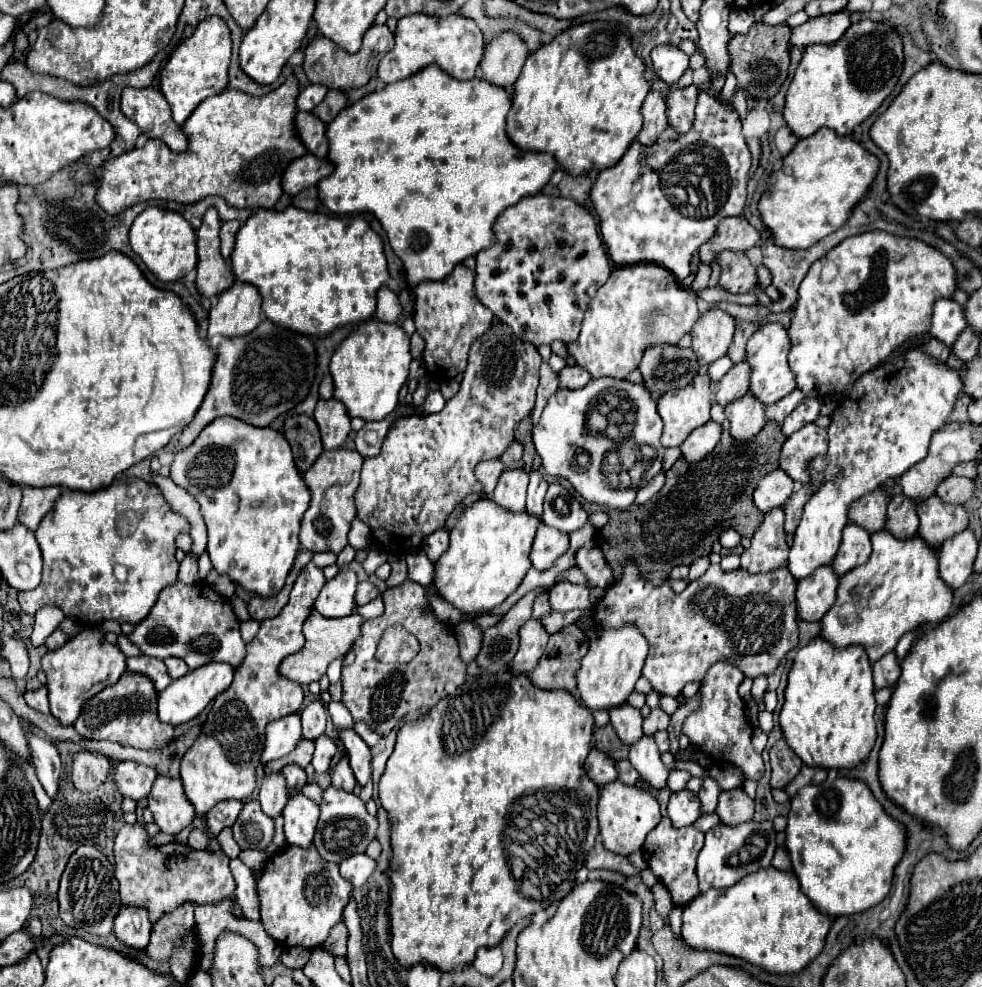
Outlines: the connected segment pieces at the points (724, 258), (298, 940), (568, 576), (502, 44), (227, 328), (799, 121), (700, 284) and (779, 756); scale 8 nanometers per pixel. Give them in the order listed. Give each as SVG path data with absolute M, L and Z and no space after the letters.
M722 251L716 257L720 265L720 281L718 285L730 293L748 293L758 285L756 267L744 253Z
M288 845L272 855L258 879L260 919L266 933L280 945L300 945L316 949L328 937L328 931L342 921L342 911L350 901L352 885L342 879L336 863L324 861L314 847L300 849Z
M572 567L572 569L564 571L564 573L562 573L562 577L558 577L558 581L570 581L570 583L574 583L574 585L594 587L594 585L588 581L588 577L584 575L584 571L582 571L580 567Z
M500 33L484 51L480 63L484 79L506 91L512 91L526 57L528 49L516 33Z
M236 281L228 291L220 293L216 299L216 305L208 313L208 339L222 335L222 337L238 337L238 335L248 335L258 327L258 323L264 319L262 309L260 309L260 293L254 285Z
M870 19L854 23L838 43L806 47L786 91L782 115L788 129L798 139L810 137L820 127L830 127L838 135L850 135L894 89L902 73L902 63L902 39L898 33L894 29L880 31Z
M700 265L698 273L696 273L696 279L694 279L694 283L690 285L690 291L692 291L692 293L698 293L698 291L702 291L702 289L708 285L708 279L710 279L710 267L706 267L706 265Z
M780 739L770 751L770 765L772 765L772 779L770 785L774 789L784 789L800 771L802 761L796 753L790 751L784 739Z

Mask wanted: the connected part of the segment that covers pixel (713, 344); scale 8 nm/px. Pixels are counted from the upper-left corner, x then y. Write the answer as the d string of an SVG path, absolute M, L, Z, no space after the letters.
M710 309L698 317L690 329L690 337L690 347L696 353L700 367L706 367L726 355L734 337L734 319L720 309Z

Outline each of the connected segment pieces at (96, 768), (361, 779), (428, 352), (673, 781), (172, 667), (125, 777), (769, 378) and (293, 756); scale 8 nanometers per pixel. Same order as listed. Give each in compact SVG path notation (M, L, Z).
M76 753L72 765L72 783L78 791L94 791L110 775L112 763L104 755L96 753Z
M338 729L338 739L344 743L346 755L350 759L350 767L356 775L358 785L366 785L370 781L370 773L372 773L370 747L358 737L358 733L354 729Z
M462 263L454 267L454 271L440 281L424 281L414 289L416 305L414 305L414 323L416 331L424 339L424 365L430 375L438 375L442 379L454 379L464 373L470 345L480 339L492 323L492 313L474 297L474 271L464 267Z
M674 769L674 771L670 773L670 777L668 777L668 789L670 789L672 793L676 793L676 791L682 791L682 789L686 787L688 779L690 779L690 773L688 773L688 771Z
M166 657L164 663L166 663L166 667L168 667L168 675L170 675L172 679L180 679L180 677L184 677L184 675L188 673L186 663L184 663L182 659L178 659L178 657Z
M120 761L114 767L116 785L120 787L124 797L130 797L134 801L148 797L156 777L158 777L158 771L154 767L148 767L136 761Z
M766 323L746 343L746 363L750 365L750 393L764 405L776 403L796 389L796 377L788 367L790 339L788 331L780 323Z
M300 739L297 747L290 755L286 755L285 757L282 757L282 759L278 759L278 761L268 763L264 769L266 769L266 771L268 771L268 769L270 769L270 771L276 771L276 769L282 769L282 767L288 765L288 763L296 763L296 765L306 767L306 765L310 763L310 759L312 759L312 753L314 753L314 741Z

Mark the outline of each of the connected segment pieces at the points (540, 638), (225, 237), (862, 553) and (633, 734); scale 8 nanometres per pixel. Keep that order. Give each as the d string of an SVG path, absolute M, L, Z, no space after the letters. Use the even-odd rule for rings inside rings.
M530 619L520 629L520 649L510 663L510 671L514 675L530 675L542 657L542 651L548 643L548 633L536 619Z
M224 221L222 223L222 229L220 229L220 251L222 251L222 257L226 259L226 263L230 263L230 253L232 253L238 229L240 229L238 221Z
M848 523L842 531L842 543L840 543L838 555L832 561L832 567L834 567L836 575L842 577L844 573L852 571L854 567L866 563L870 553L872 553L872 545L870 545L868 531L864 531L858 525Z
M626 703L622 707L610 709L608 713L610 713L610 723L612 723L616 735L624 744L632 746L643 735L643 717L638 709L634 709Z

